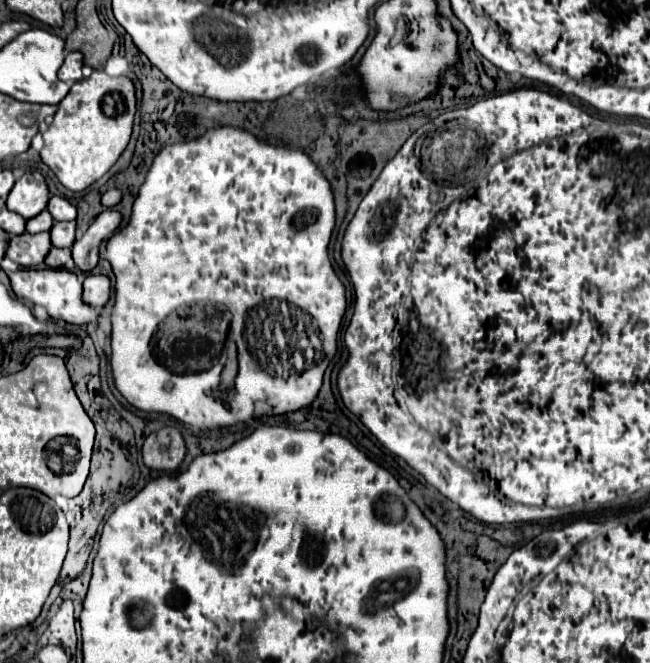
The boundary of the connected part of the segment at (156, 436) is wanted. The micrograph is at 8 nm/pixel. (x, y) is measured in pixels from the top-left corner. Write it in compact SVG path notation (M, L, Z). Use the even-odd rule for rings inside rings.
M172 426L150 434L142 446L144 464L158 472L176 472L184 460L184 454L184 440Z

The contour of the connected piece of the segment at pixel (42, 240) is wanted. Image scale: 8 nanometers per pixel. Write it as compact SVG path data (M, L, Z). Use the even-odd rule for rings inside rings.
M40 232L40 234L24 234L24 246L16 250L14 262L18 262L20 266L28 266L28 268L36 268L44 262L48 250L52 248L50 244L50 234L48 232Z

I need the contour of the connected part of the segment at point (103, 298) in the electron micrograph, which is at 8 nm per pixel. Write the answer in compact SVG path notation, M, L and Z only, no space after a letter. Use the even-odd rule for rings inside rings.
M88 274L86 280L84 280L82 298L84 298L84 302L88 302L88 306L102 308L110 298L108 278L102 276L102 274Z

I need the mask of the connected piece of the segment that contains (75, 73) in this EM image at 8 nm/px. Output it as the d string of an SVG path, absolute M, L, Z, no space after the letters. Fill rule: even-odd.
M68 52L64 64L58 70L58 78L64 82L76 82L82 78L82 54L80 52Z

